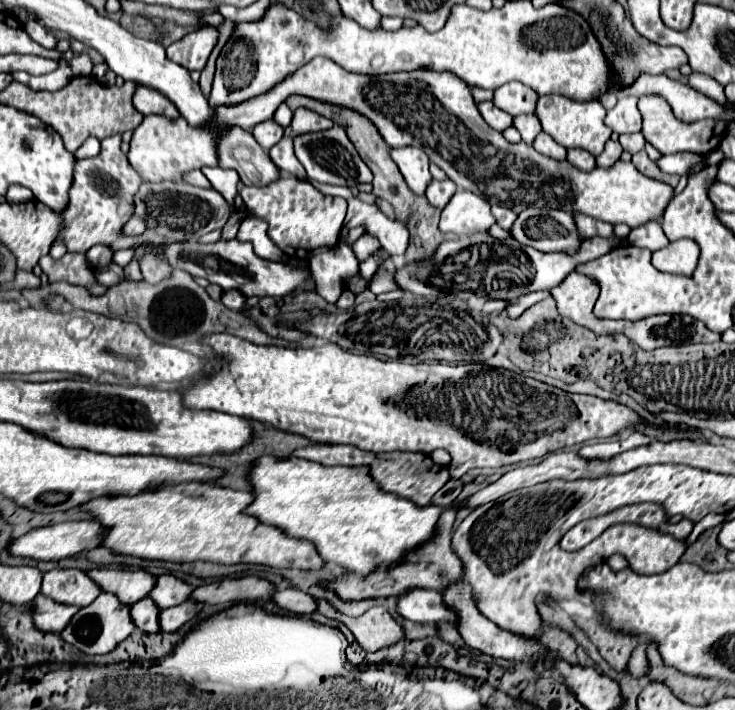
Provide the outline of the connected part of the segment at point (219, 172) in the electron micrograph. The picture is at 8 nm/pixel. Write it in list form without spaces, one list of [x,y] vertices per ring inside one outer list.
[[[204,167],[202,169],[204,175],[210,179],[210,183],[214,189],[222,194],[230,205],[232,212],[236,210],[234,207],[234,199],[237,195],[236,184],[240,180],[236,171],[232,169],[222,169],[222,167]]]

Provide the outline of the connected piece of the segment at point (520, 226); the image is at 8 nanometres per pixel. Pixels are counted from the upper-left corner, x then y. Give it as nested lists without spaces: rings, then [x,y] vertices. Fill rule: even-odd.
[[[524,209],[510,233],[522,245],[530,245],[538,251],[576,251],[582,243],[572,215],[558,209]]]

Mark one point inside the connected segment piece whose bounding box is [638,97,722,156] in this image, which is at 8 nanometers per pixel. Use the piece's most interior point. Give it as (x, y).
(660, 127)

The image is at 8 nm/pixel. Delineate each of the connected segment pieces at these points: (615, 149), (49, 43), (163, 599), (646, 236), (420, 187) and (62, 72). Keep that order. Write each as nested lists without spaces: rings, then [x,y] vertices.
[[[610,139],[610,141],[606,143],[606,149],[602,151],[602,155],[596,157],[596,165],[608,169],[608,167],[612,167],[612,165],[620,159],[620,155],[622,155],[622,147],[620,147],[620,143],[618,143],[616,139]]]
[[[26,21],[24,23],[24,31],[36,41],[36,43],[40,43],[42,47],[46,47],[46,49],[54,49],[54,45],[56,45],[56,37],[52,37],[38,21]]]
[[[166,573],[166,575],[160,575],[158,581],[156,581],[156,587],[152,589],[150,597],[154,599],[154,603],[160,607],[160,609],[166,609],[166,607],[174,607],[174,605],[180,605],[184,603],[186,599],[190,599],[192,595],[192,587],[174,577],[172,573]]]
[[[652,221],[652,223],[648,223],[648,225],[640,225],[640,227],[632,229],[630,235],[628,235],[628,243],[636,245],[636,247],[646,247],[646,249],[650,249],[650,251],[656,251],[656,249],[668,245],[670,241],[668,241],[668,237],[664,235],[662,227]]]
[[[400,147],[392,151],[392,161],[398,165],[408,189],[416,195],[424,195],[432,175],[428,171],[428,155],[416,147]]]
[[[58,59],[58,67],[46,75],[30,75],[30,73],[12,73],[12,77],[34,91],[58,91],[72,79],[72,69],[68,59]]]

